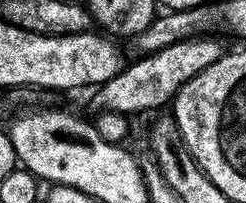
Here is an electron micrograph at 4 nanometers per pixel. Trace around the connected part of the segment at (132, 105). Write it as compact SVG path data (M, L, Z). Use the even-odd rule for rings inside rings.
M212 36L184 39L156 53L137 57L137 62L129 61L113 78L95 87L93 111L109 110L114 114L133 116L144 114L147 110L156 110L159 106L167 107L175 98L178 88L186 84L186 80L198 76L198 72L210 68L210 64L220 59L222 47L214 39Z

